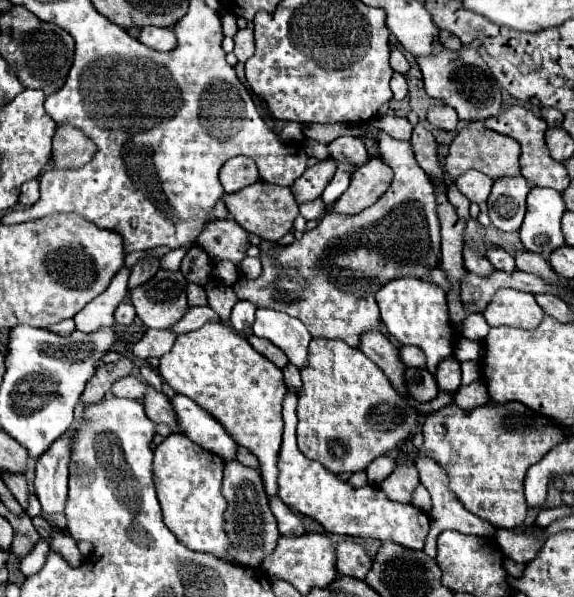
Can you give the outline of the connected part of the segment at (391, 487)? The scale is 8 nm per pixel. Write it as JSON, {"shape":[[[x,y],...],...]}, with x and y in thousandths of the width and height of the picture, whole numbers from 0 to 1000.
{"shape":[[[699,776],[699,782],[692,782],[692,789],[685,789],[685,796],[678,796],[678,802],[671,802],[664,809],[664,822],[681,839],[713,843],[716,826],[726,812],[730,812],[726,786],[723,782],[706,782],[706,776]]]}

